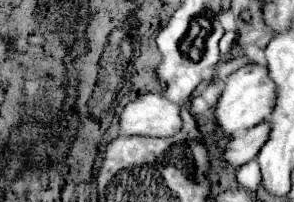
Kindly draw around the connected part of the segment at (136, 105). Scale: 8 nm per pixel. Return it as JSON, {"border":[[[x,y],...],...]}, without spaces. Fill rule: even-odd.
{"border":[[[144,94],[126,104],[120,114],[120,134],[138,136],[174,136],[182,128],[180,106],[160,94]]]}

